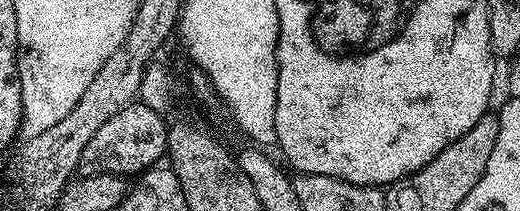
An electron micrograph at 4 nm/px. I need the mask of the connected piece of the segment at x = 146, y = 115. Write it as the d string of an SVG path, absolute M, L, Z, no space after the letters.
M142 104L127 106L117 112L113 120L105 120L105 124L101 124L101 129L94 134L93 140L85 144L78 173L138 176L144 170L152 169L158 163L155 161L164 157L167 148L167 127L164 115L153 112L153 108Z

